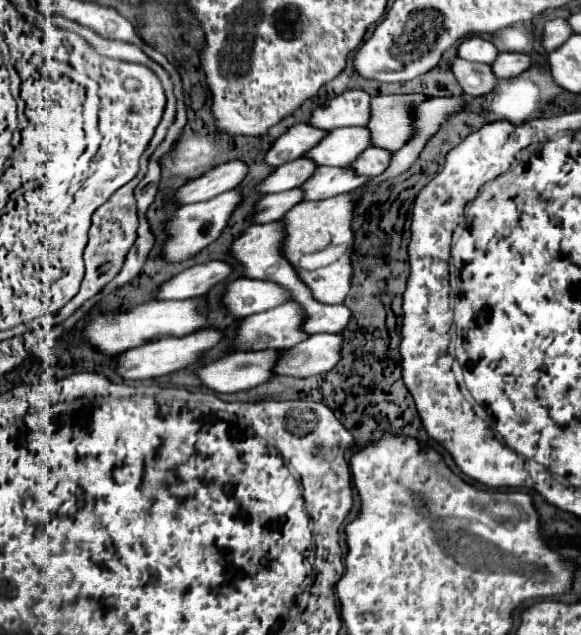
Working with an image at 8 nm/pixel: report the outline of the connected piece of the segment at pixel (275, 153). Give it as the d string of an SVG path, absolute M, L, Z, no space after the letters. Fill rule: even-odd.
M296 124L272 144L264 160L270 166L278 168L290 160L304 156L306 150L312 150L318 142L322 142L324 136L326 136L326 130L318 130L310 124Z

